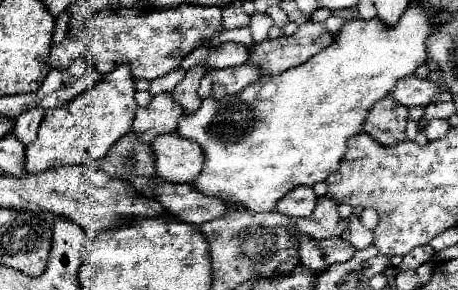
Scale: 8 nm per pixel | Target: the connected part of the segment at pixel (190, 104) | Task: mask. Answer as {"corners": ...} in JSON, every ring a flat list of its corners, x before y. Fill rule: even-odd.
{"corners":[[194,66,186,72,186,78,170,92,170,96,174,98,174,102,178,102,182,108,184,108,184,114,192,114,194,110,198,110,200,106,200,98,196,94,198,86,200,86,200,80,202,76,206,74,206,68,204,66]]}

